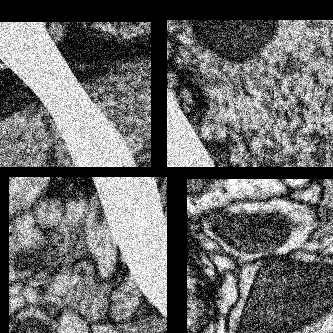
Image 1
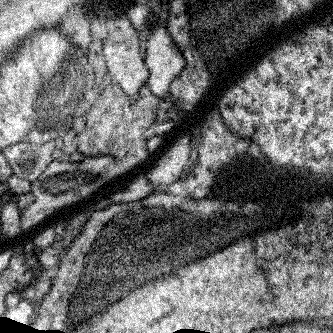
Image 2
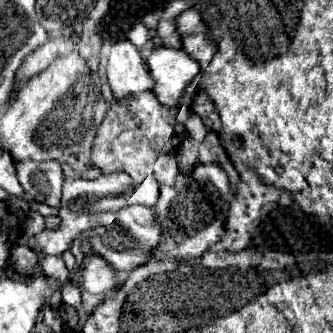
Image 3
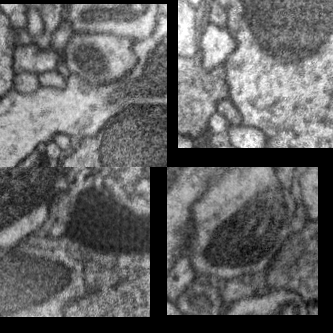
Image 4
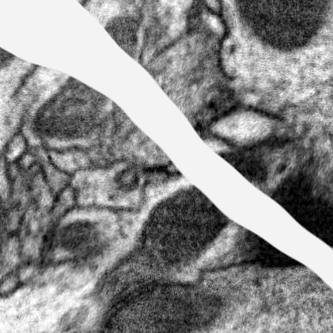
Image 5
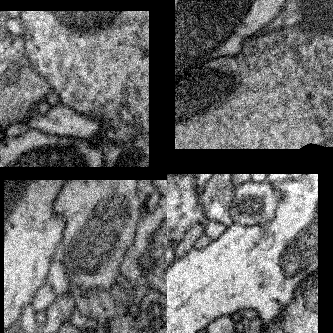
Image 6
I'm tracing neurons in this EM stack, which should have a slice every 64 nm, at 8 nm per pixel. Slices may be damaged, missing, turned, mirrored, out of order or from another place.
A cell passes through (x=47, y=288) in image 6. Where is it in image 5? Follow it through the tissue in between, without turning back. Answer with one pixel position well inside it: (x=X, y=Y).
(x=15, y=149)

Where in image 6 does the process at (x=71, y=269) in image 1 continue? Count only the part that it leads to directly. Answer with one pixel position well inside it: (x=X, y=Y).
(x=0, y=87)

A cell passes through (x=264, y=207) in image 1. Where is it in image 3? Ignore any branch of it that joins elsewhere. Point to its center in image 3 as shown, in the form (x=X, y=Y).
(x=127, y=237)

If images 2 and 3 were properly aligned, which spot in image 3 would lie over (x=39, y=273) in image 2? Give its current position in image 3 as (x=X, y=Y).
(x=70, y=325)

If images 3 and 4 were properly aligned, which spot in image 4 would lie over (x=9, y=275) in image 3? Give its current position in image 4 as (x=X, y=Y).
(x=11, y=92)

